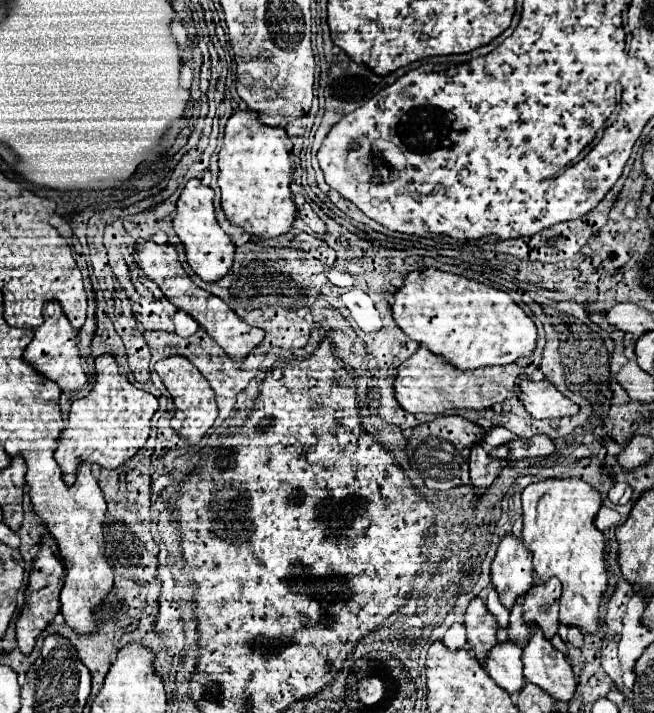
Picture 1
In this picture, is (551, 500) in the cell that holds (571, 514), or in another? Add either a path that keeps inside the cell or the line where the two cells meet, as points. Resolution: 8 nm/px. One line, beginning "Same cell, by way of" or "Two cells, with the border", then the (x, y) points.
Same cell, by way of (558, 511)

